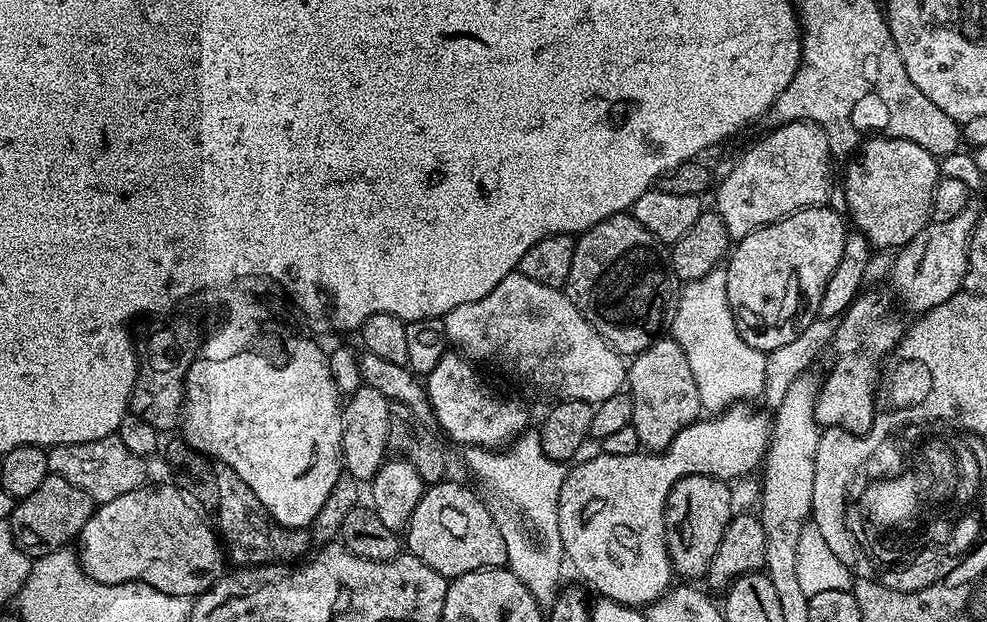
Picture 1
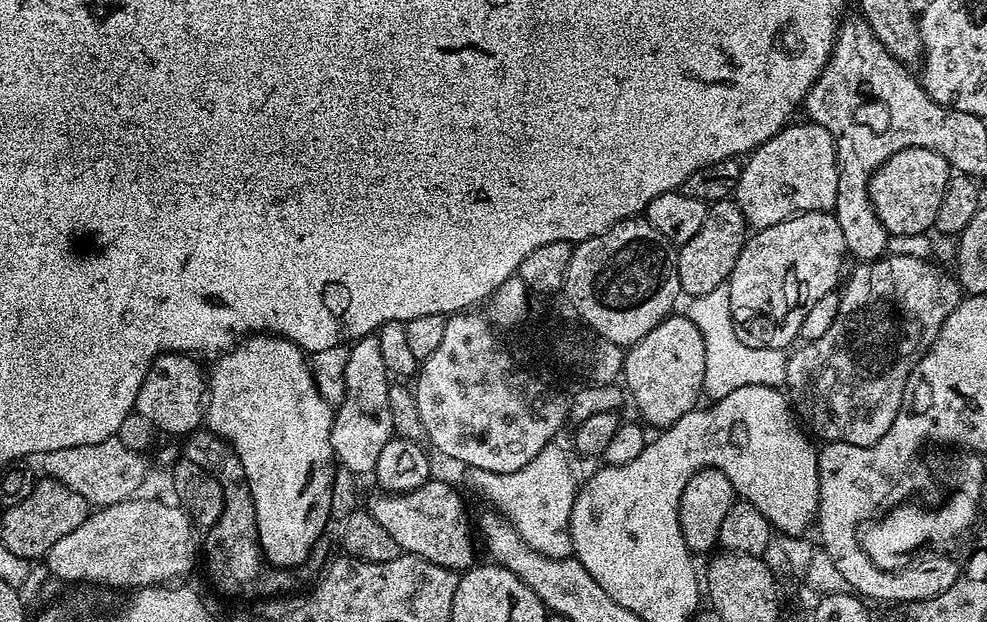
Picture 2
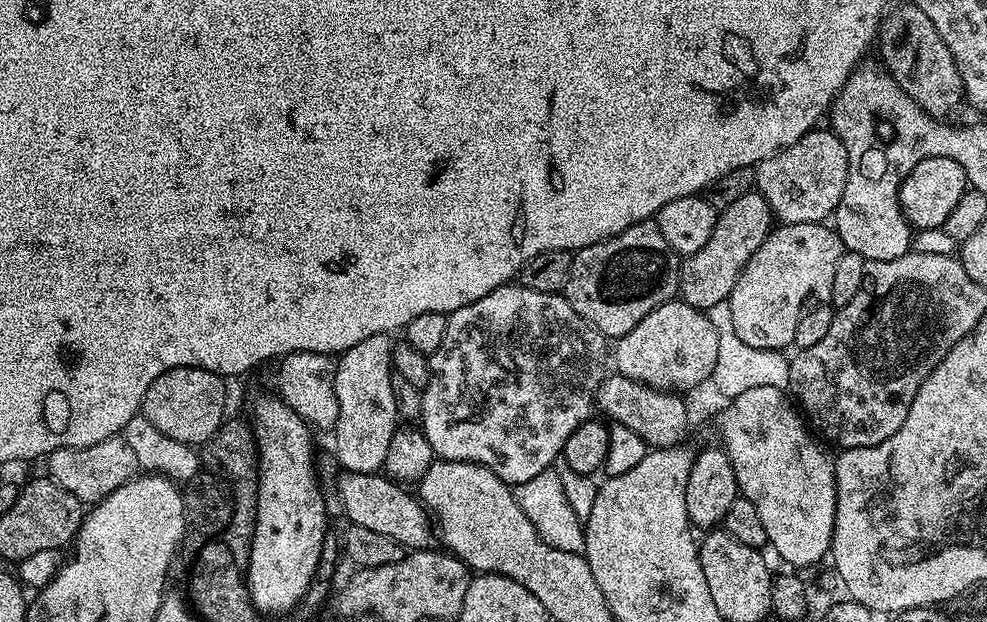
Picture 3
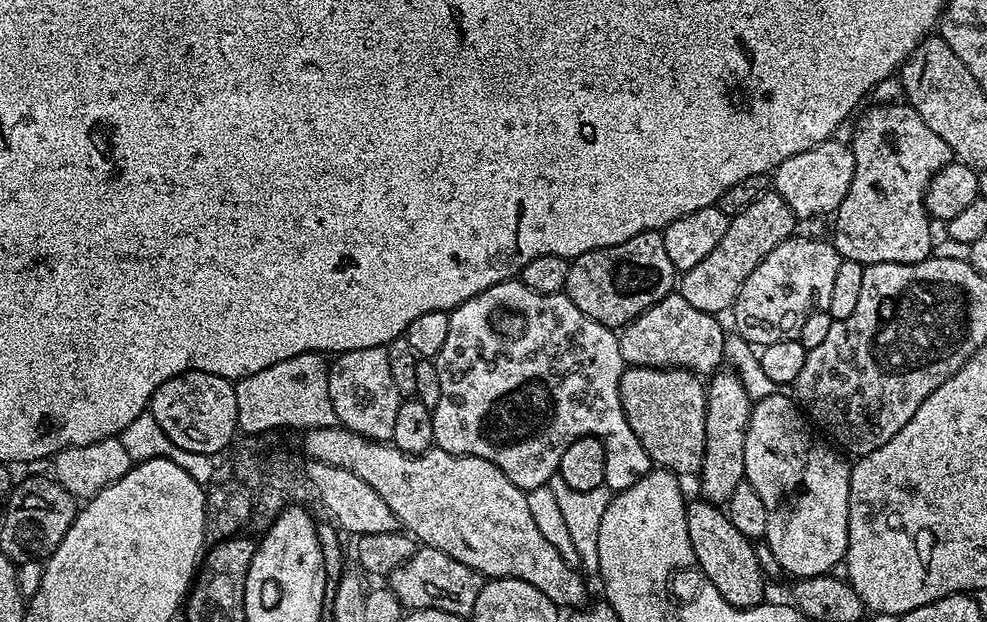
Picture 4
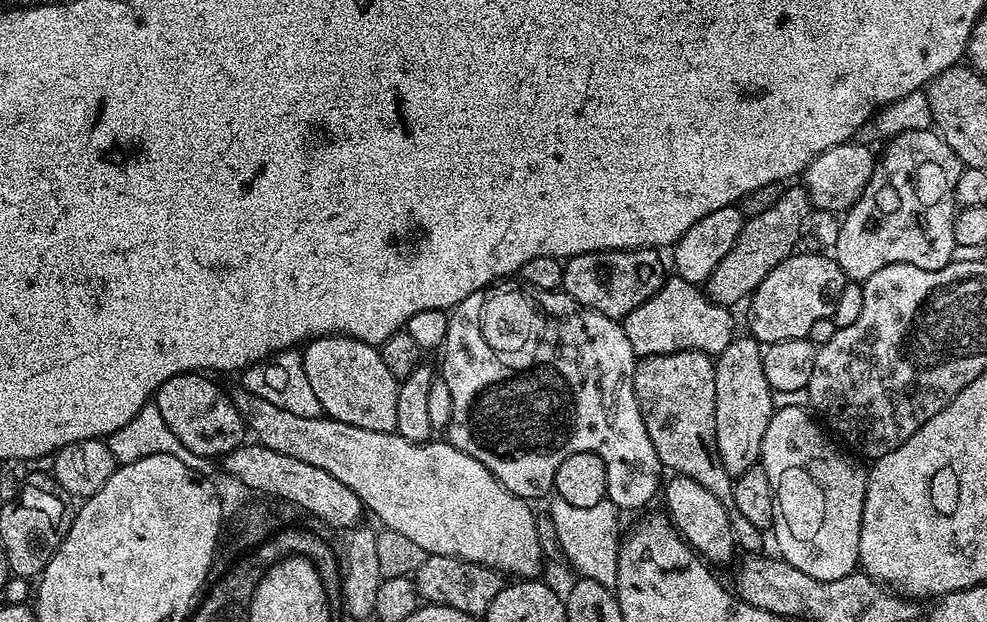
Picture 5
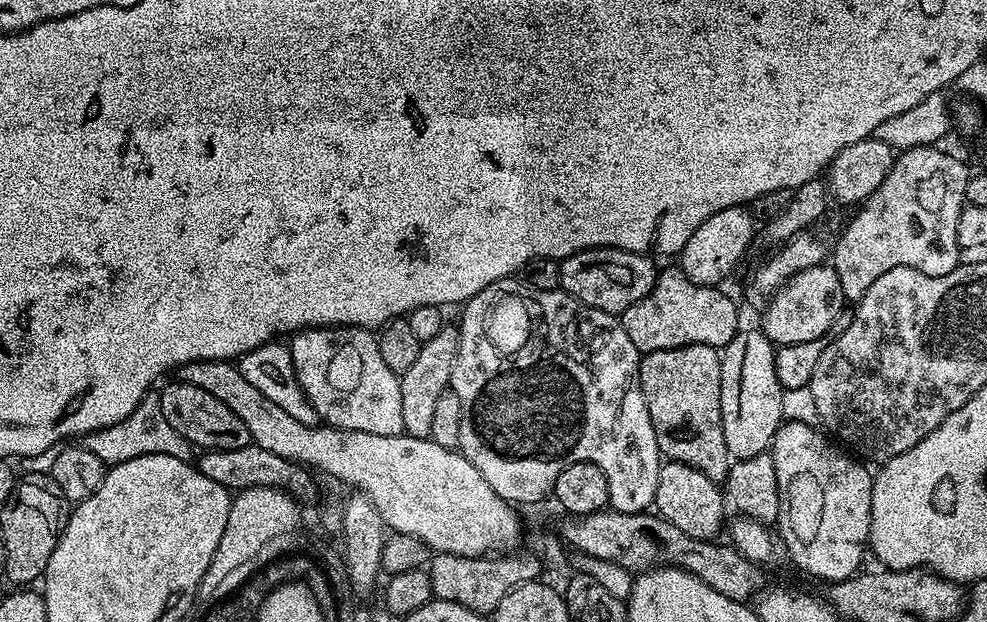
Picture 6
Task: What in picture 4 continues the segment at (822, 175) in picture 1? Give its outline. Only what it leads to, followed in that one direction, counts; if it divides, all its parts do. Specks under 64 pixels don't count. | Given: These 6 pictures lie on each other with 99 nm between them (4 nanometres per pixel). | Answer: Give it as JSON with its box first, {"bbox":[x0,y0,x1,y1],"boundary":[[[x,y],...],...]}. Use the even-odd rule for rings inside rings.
{"bbox":[774,138,854,221],"boundary":[[[840,138],[824,140],[815,144],[794,158],[786,158],[774,170],[774,191],[790,206],[790,210],[801,221],[811,216],[824,216],[835,213],[836,208],[844,201],[854,178],[854,154],[847,143]]]}

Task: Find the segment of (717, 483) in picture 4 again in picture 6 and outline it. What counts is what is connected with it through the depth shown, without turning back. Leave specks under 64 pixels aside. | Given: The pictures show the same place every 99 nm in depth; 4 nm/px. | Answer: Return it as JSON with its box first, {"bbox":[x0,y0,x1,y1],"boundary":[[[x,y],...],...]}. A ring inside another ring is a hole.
{"bbox":[722,330,786,460],"boundary":[[[741,330],[722,349],[722,434],[726,434],[729,457],[736,460],[768,452],[776,431],[785,419],[786,391],[779,384],[775,370],[776,351],[772,341],[760,330]]]}

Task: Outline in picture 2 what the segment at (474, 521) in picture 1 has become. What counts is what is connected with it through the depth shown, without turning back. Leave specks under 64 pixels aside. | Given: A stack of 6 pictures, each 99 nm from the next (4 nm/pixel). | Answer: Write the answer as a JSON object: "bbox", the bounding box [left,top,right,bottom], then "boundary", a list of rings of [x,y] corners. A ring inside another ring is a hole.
{"bbox":[371,478,478,574],"boundary":[[[429,478],[413,492],[379,495],[372,500],[371,514],[382,522],[394,542],[398,542],[401,553],[417,556],[457,574],[473,567],[476,548],[478,552],[474,524],[468,521],[468,508],[463,498],[446,481]]]}

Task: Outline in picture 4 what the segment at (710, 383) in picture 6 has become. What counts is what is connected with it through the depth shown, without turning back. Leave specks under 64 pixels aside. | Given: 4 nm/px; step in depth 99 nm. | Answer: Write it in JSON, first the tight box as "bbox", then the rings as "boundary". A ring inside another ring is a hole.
{"bbox":[618,366,708,477],"boundary":[[[635,366],[625,367],[624,373],[618,377],[618,387],[620,390],[620,398],[618,408],[622,415],[626,418],[626,422],[630,422],[630,430],[634,430],[634,435],[638,437],[638,442],[642,442],[642,446],[646,446],[646,454],[652,459],[653,465],[667,468],[669,472],[676,473],[677,477],[684,476],[695,477],[702,466],[702,458],[706,450],[706,422],[708,421],[708,394],[706,384],[697,373],[687,368],[637,368]]]}

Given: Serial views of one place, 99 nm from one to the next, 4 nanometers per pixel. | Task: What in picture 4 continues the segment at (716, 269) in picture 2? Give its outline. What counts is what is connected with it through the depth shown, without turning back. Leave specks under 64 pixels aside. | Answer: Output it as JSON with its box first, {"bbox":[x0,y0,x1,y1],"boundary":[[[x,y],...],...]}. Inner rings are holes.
{"bbox":[678,190,798,314],"boundary":[[[774,190],[763,192],[742,214],[731,217],[726,226],[726,235],[694,266],[678,280],[678,295],[686,298],[697,310],[717,314],[735,305],[742,290],[742,282],[754,274],[754,266],[774,250],[782,241],[797,231],[798,218],[786,206],[786,202]]]}

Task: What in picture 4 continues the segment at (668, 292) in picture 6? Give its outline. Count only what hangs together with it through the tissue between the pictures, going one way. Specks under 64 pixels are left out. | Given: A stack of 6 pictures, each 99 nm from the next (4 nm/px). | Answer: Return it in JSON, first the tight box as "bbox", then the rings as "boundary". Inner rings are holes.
{"bbox":[620,294,725,374],"boundary":[[[673,294],[650,306],[638,318],[624,325],[620,336],[620,349],[625,365],[637,368],[687,368],[697,374],[712,374],[725,363],[724,330],[711,312],[697,310],[686,298]]]}

